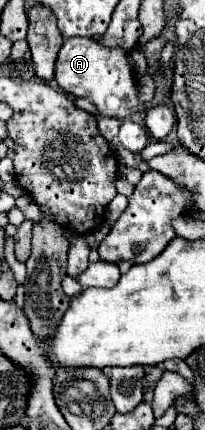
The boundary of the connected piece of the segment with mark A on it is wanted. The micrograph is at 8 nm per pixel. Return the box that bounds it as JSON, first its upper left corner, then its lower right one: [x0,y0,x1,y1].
[54,38,144,120]

